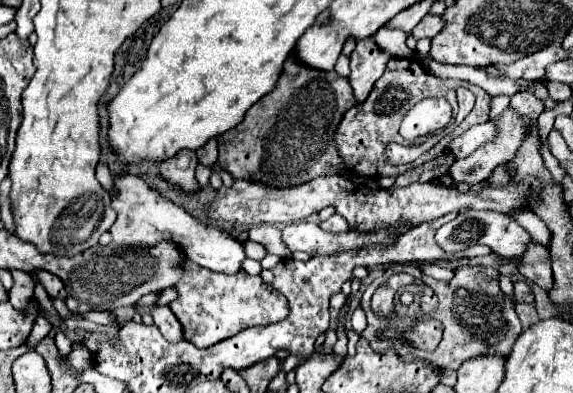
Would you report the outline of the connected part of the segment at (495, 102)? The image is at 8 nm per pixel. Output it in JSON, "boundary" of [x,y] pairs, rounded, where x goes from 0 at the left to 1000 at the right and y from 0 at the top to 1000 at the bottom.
{"boundary":[[[871,242],[857,254],[855,303],[864,303],[890,272],[890,247]]]}

